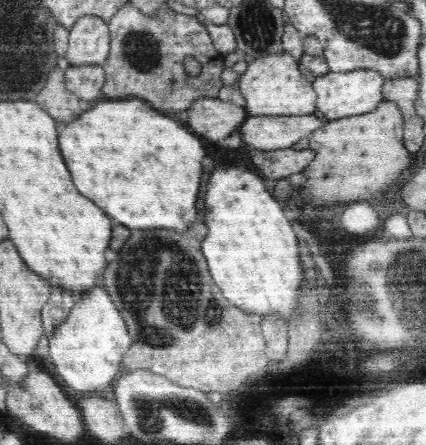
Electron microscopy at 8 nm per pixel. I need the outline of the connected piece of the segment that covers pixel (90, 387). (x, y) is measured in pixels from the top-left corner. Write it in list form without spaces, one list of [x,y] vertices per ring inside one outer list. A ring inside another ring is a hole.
[[[101,284],[93,286],[77,300],[69,315],[49,338],[49,357],[57,370],[57,378],[82,395],[109,394],[121,373],[123,355],[130,348],[132,337],[119,308]]]

